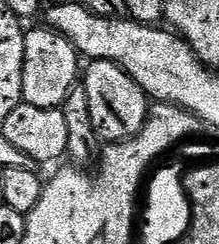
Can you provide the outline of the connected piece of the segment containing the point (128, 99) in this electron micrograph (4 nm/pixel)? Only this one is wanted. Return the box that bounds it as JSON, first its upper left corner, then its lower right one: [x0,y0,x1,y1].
[80,59,148,144]

